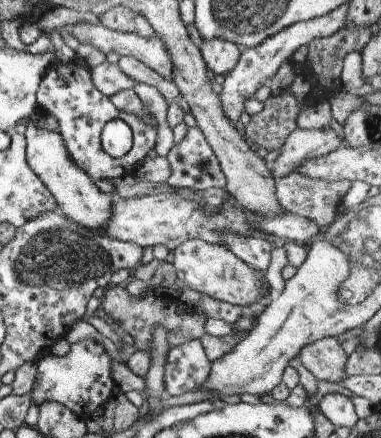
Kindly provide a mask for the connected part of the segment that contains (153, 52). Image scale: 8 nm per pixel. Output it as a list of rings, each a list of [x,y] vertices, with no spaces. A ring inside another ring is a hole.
[[[79,23],[69,27],[79,43],[90,43],[105,55],[110,51],[133,56],[168,80],[172,77],[172,61],[164,43],[157,35],[144,38],[129,32],[118,32],[103,24]]]

